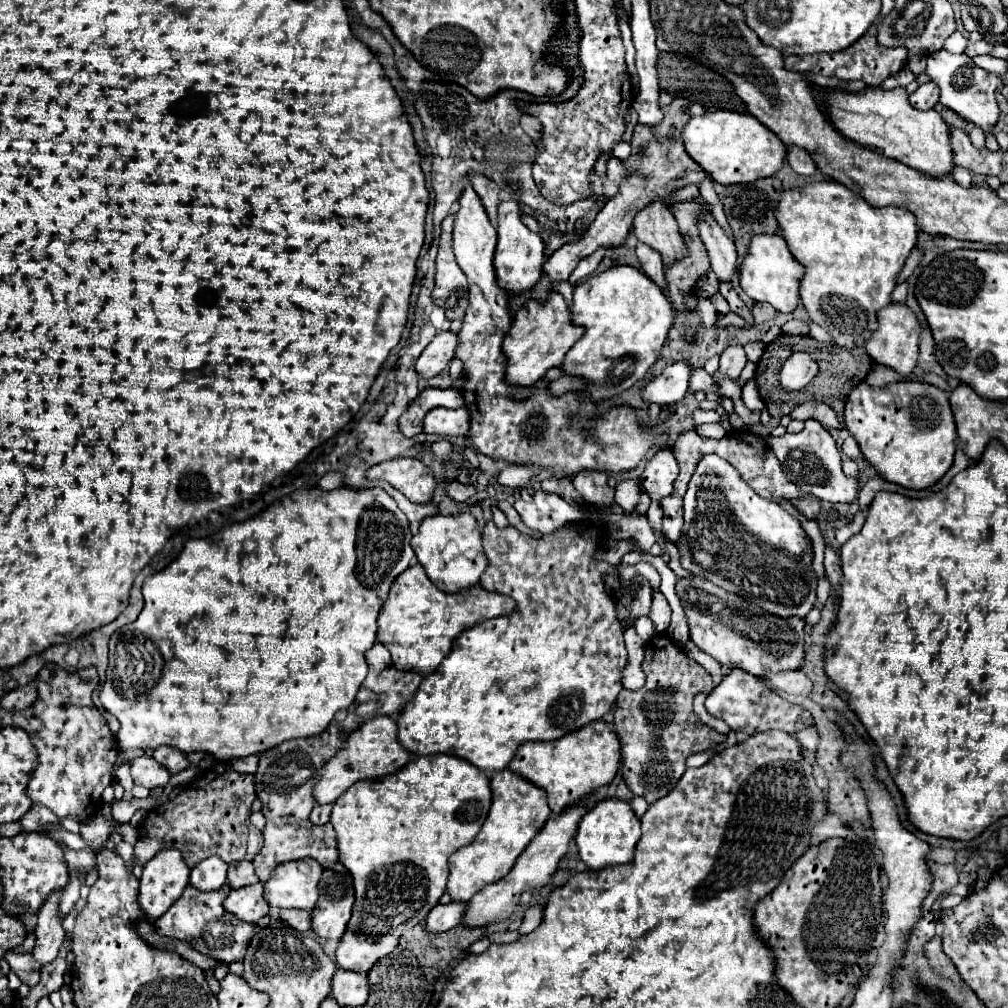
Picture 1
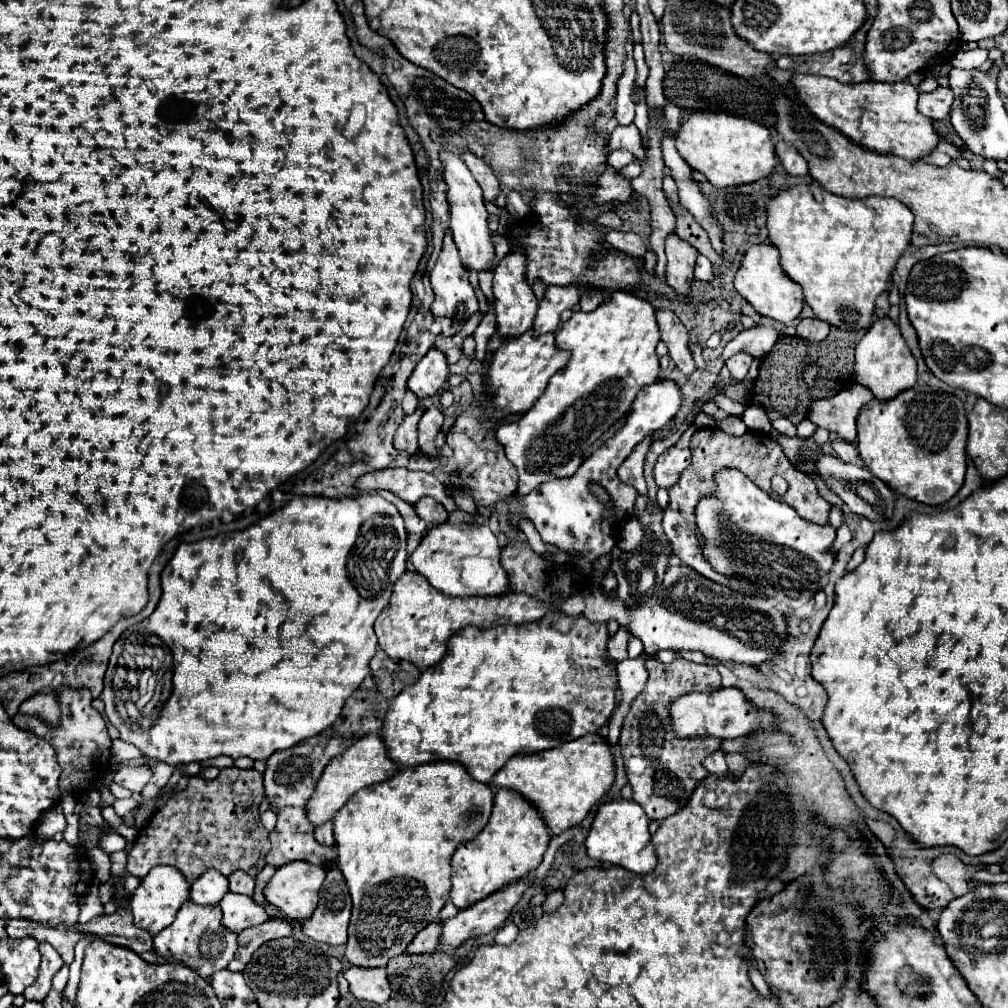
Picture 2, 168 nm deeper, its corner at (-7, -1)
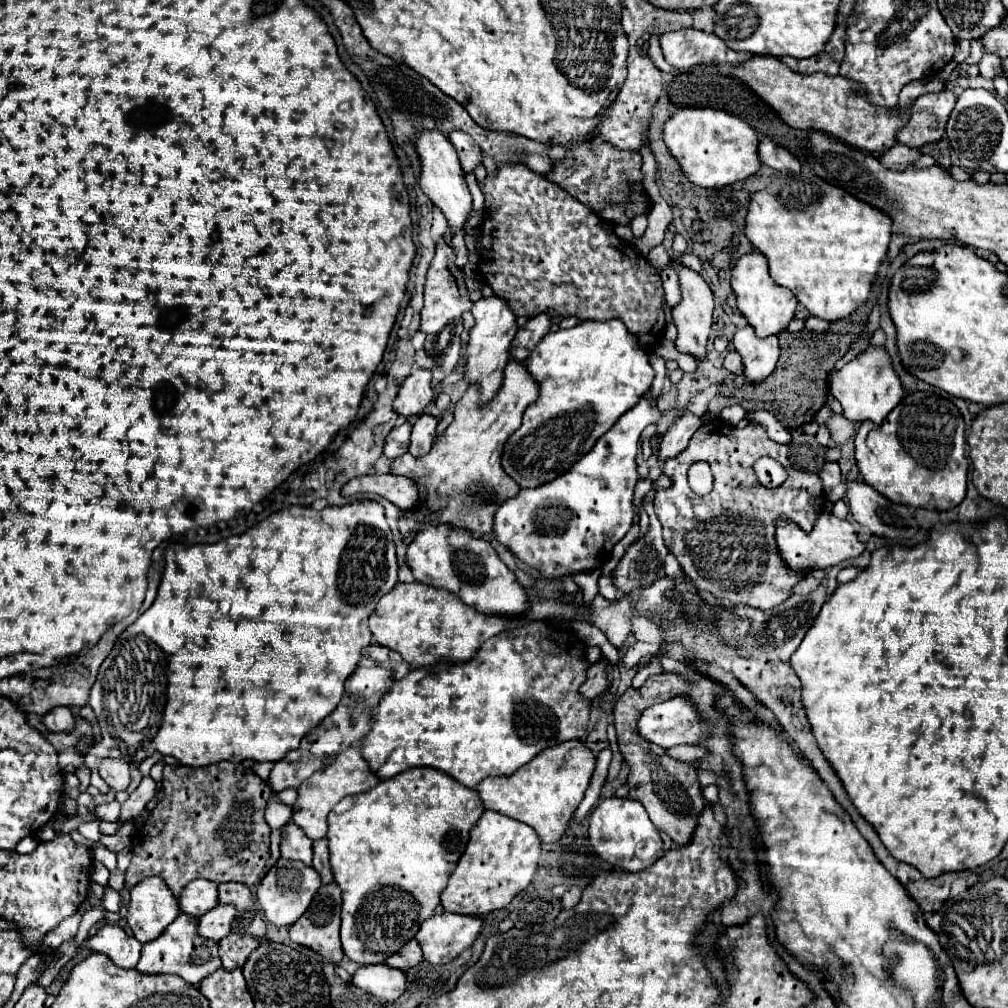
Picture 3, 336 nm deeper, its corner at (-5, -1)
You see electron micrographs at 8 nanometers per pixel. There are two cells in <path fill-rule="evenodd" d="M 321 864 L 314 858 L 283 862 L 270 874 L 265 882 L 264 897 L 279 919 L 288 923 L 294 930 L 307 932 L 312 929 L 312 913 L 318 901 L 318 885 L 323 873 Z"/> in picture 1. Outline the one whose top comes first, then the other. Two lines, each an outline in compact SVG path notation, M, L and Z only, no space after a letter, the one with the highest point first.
M314 858L283 862L265 882L265 901L273 910L300 909L313 913L323 870Z
M276 909L274 914L301 933L312 929L312 912L300 909Z

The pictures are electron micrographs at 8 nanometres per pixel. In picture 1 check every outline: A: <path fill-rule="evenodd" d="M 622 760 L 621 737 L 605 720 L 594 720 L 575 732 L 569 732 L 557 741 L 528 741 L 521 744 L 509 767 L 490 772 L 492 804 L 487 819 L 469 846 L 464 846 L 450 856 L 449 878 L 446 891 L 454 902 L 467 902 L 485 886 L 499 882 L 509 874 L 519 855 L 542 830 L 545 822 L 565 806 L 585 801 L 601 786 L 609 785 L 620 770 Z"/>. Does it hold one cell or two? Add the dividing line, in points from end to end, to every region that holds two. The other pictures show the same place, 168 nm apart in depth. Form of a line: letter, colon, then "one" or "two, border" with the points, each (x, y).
A: two, border (508, 768), (538, 785), (546, 794), (548, 806), (554, 813)

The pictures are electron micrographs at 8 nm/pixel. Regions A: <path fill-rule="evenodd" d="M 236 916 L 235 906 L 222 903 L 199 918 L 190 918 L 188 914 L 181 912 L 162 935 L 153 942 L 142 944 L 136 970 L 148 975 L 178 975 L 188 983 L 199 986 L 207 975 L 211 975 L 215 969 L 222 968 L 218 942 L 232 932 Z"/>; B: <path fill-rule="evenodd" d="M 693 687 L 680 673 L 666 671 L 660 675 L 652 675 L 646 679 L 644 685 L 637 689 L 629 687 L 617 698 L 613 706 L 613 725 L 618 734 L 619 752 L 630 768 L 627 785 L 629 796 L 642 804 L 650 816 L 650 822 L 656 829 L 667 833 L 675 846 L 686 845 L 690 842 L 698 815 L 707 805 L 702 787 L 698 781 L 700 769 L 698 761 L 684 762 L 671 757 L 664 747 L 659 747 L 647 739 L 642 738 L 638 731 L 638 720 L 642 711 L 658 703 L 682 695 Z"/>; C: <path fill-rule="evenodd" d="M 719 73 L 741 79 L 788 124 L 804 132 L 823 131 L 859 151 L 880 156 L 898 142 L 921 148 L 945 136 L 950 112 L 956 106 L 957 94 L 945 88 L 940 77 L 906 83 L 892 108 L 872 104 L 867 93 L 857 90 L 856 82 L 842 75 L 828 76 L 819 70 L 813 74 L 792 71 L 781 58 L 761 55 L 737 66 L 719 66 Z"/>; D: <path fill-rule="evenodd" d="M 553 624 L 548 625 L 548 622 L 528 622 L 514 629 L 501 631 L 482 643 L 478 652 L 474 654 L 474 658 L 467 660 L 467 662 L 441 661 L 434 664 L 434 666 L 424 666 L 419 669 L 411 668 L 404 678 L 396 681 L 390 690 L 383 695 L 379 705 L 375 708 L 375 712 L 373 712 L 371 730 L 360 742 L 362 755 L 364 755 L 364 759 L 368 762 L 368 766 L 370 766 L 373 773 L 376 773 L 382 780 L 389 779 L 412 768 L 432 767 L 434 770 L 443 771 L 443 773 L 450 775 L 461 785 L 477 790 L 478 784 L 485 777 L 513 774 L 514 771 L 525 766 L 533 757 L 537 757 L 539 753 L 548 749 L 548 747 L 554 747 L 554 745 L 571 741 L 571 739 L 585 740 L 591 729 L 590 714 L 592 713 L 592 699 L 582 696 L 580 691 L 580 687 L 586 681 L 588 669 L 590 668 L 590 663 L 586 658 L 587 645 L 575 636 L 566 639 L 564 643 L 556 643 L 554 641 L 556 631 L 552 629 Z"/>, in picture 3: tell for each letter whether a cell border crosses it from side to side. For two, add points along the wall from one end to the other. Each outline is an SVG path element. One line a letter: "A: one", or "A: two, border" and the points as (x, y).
A: two, border (198, 918), (197, 931), (203, 937), (217, 942)
B: one
C: two, border (944, 87), (942, 90), (922, 94), (910, 105), (909, 119), (896, 134), (899, 141)
D: one

